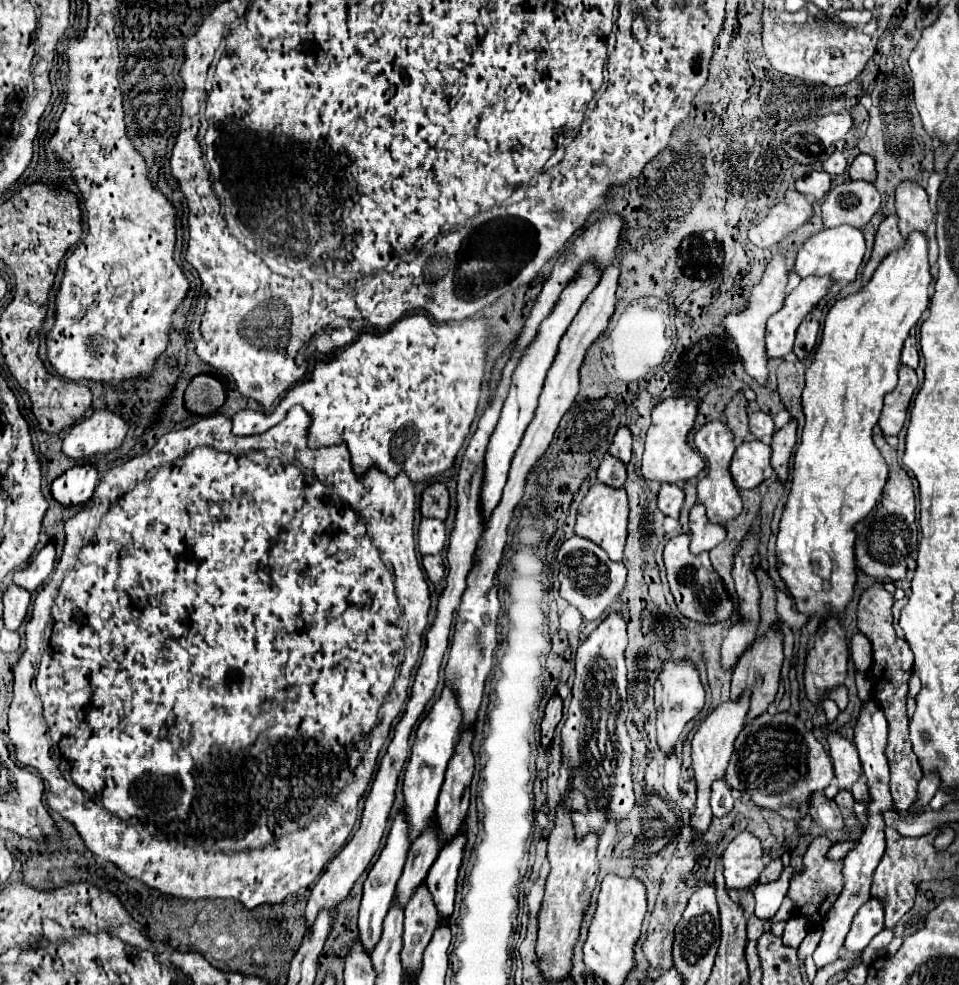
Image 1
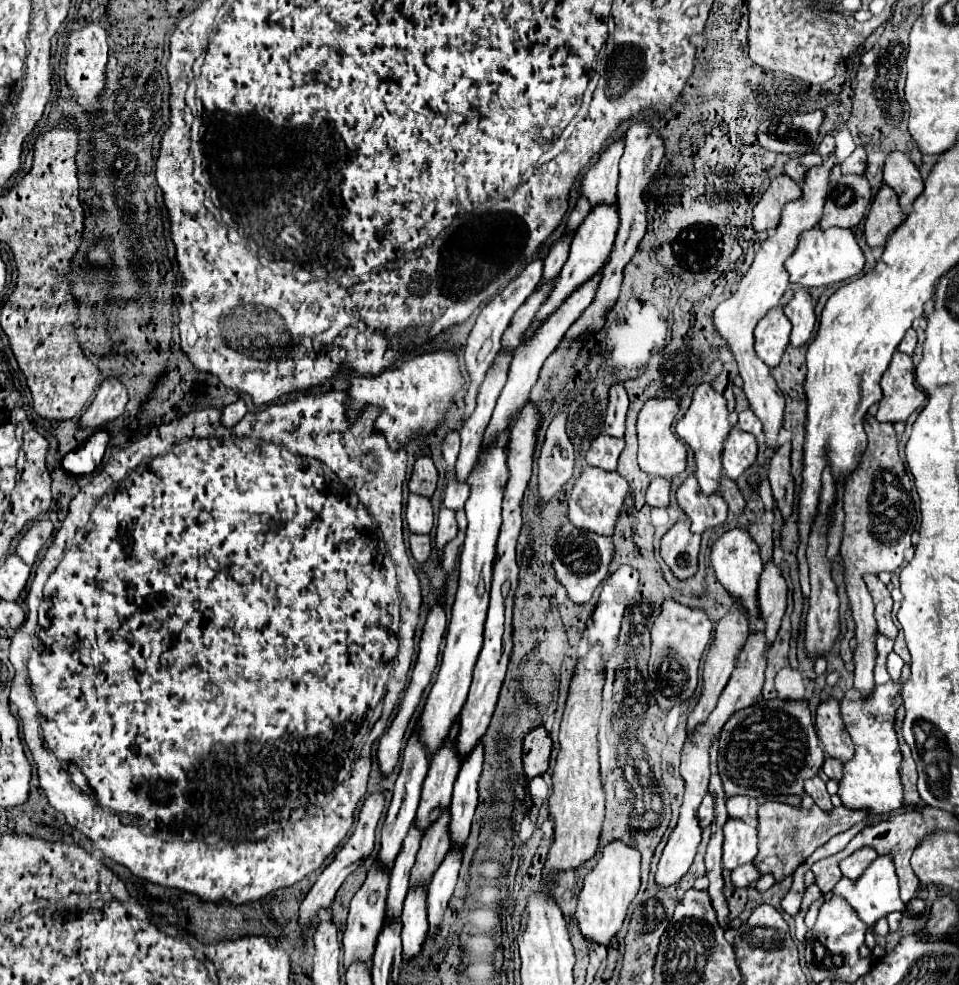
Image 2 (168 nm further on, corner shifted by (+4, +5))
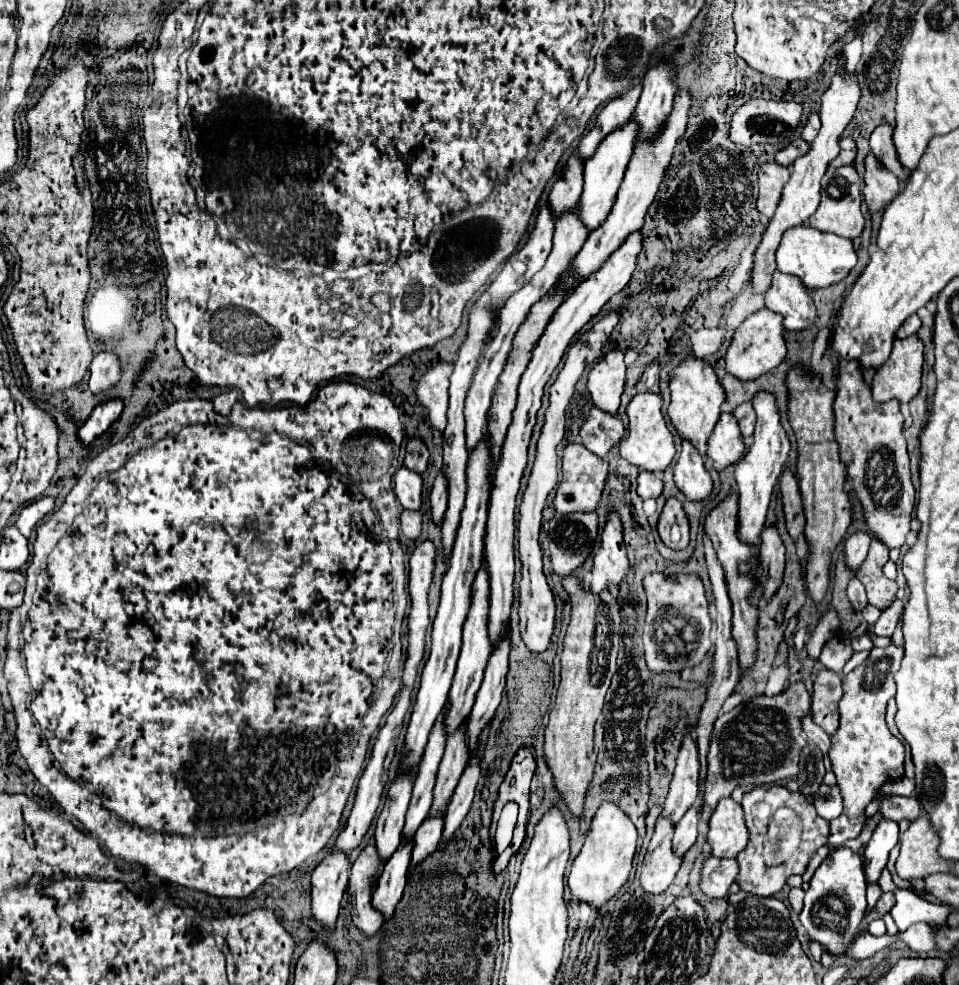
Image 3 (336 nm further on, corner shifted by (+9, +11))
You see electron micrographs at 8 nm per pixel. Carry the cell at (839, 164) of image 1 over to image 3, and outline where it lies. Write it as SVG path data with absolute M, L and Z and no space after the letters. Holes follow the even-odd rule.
M812 113L808 117L804 129L802 129L802 139L808 141L808 143L812 143L814 137L816 137L816 133L818 133L818 129L820 129L820 117L818 117L818 113Z

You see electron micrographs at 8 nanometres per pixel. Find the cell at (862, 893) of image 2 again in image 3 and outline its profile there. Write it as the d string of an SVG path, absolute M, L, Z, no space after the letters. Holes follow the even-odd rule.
M880 821L872 833L872 839L866 847L866 881L876 883L882 869L886 867L890 849L898 843L898 823L896 821Z

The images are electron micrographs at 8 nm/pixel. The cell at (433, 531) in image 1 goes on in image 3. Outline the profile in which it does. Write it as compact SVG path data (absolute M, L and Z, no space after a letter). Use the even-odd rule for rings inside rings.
M400 467L394 475L394 493L404 509L420 509L422 477L412 469Z

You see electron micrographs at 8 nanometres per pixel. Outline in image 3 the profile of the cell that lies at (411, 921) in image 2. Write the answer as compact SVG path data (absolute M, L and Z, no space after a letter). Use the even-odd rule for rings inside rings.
M444 813L440 817L426 817L420 829L414 835L414 851L412 851L412 867L418 865L424 857L428 857L440 843L444 829Z

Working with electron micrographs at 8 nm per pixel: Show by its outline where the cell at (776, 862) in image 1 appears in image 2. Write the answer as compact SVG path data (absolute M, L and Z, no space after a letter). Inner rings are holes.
M753 863L741 865L741 867L731 871L731 881L735 887L747 887L747 885L759 881L759 877L761 875L757 875L757 867L753 867Z

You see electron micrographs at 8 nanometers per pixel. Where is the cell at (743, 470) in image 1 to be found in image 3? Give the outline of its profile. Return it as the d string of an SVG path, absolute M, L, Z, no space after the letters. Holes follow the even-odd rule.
M722 413L716 423L710 439L706 457L712 461L716 471L726 469L732 463L738 463L744 455L744 439L738 429L738 421L732 413Z

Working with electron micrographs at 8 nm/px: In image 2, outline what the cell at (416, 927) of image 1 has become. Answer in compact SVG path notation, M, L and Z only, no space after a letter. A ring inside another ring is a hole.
M445 811L423 835L421 849L411 869L409 887L427 887L429 879L433 877L433 871L437 871L441 859L445 859L445 851L449 851L447 825L449 825L449 811Z

